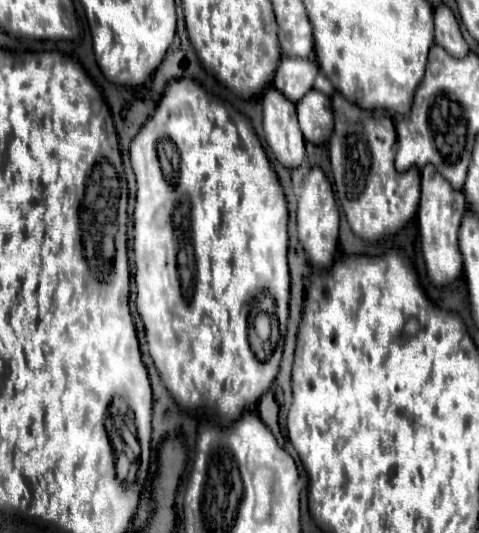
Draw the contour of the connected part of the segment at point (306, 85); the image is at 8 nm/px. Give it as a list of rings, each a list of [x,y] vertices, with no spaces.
[[[284,56],[278,64],[274,82],[288,100],[298,102],[312,88],[316,74],[320,72],[318,64],[312,58],[288,58]]]

